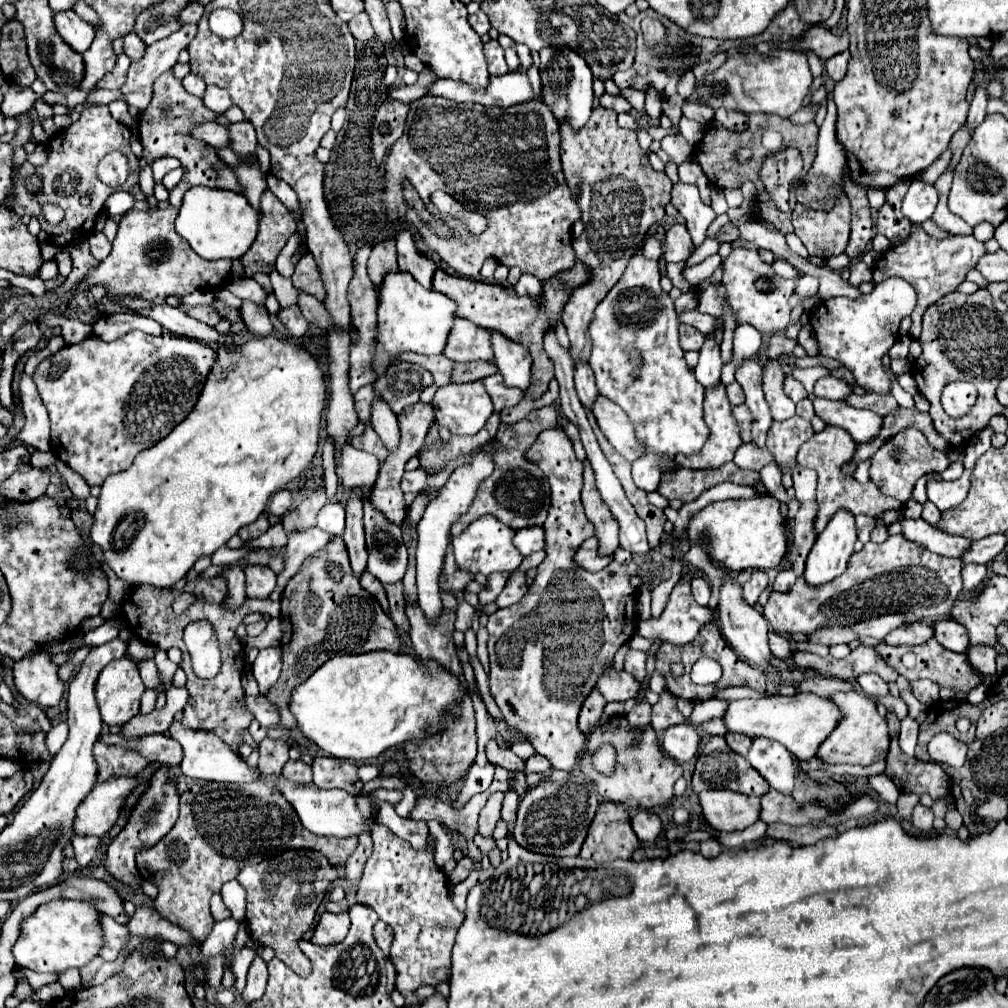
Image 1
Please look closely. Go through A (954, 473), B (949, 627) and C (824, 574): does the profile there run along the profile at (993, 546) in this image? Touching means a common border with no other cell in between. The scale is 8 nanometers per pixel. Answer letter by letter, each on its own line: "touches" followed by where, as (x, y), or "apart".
A: apart
B: apart
C: apart

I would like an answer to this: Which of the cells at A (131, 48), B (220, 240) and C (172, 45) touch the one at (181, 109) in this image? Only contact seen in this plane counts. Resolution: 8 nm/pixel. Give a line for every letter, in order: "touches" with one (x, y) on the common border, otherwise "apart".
A: apart
B: touches (208, 187)
C: touches (152, 86)

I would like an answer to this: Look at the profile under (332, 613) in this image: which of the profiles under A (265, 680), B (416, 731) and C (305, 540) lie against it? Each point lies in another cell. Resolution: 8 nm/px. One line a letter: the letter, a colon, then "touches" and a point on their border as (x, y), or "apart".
A: touches (280, 672)
B: touches (324, 663)
C: touches (307, 558)

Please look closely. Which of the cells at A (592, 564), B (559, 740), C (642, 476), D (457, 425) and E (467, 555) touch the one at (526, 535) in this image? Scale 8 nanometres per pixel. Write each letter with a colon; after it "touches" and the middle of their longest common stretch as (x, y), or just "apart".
A: apart
B: touches (545, 537)
C: apart
D: apart
E: touches (516, 547)

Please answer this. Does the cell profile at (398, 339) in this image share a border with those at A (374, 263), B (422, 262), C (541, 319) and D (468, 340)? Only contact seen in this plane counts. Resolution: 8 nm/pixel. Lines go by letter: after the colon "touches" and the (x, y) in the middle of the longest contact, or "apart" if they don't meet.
A: touches (385, 275)
B: touches (414, 278)
C: touches (448, 297)
D: touches (447, 334)

